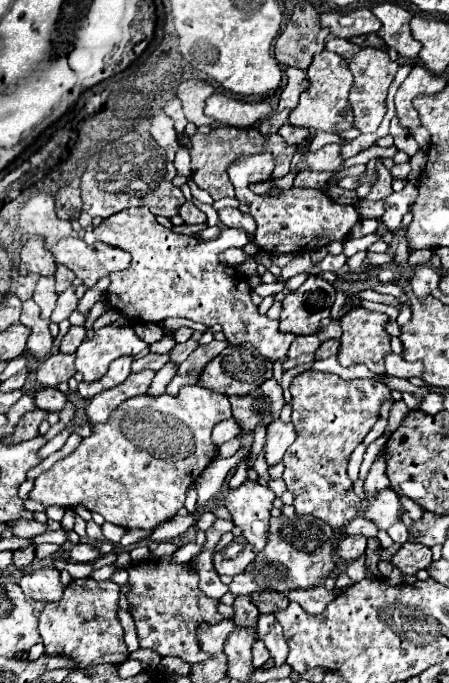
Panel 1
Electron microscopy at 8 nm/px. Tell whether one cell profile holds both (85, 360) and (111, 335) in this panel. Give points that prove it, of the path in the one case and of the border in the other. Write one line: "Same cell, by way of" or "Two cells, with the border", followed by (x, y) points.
Same cell, by way of (103, 346)

